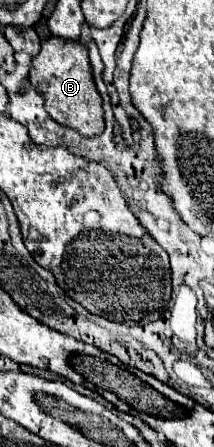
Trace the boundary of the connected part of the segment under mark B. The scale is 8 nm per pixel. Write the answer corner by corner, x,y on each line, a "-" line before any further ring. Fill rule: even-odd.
57,36
47,38
41,46
41,52
33,58
29,80
37,94
45,100
45,110
55,122
69,126
87,138
103,132
101,96
93,82
87,48
81,42
63,40

